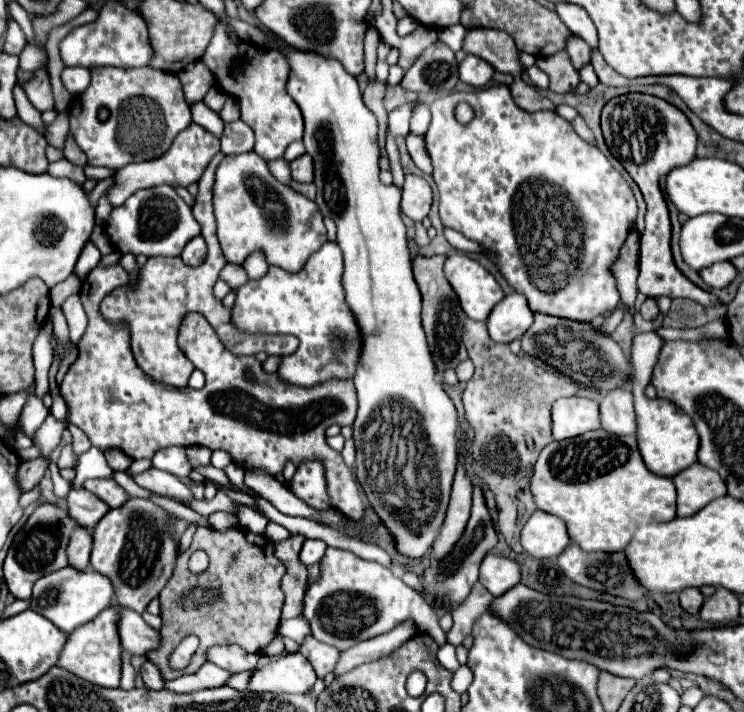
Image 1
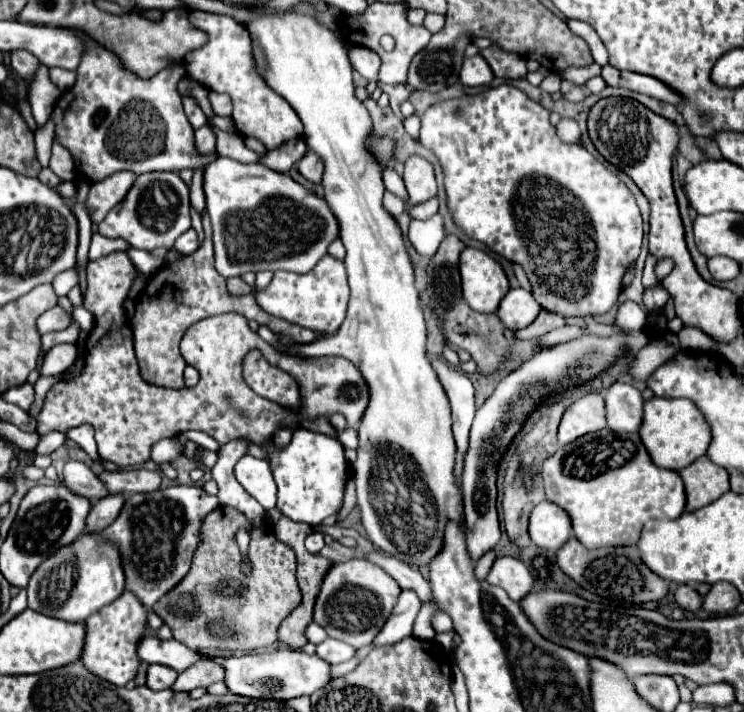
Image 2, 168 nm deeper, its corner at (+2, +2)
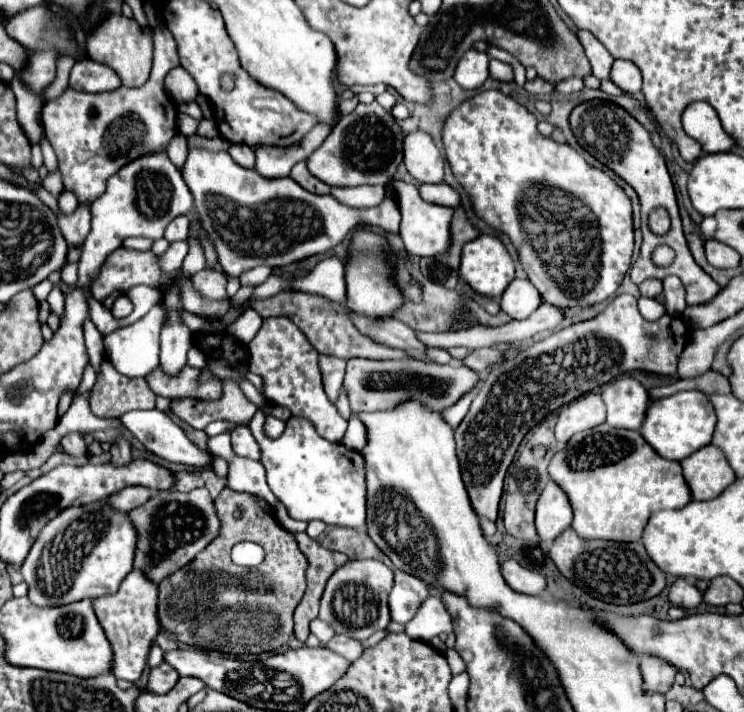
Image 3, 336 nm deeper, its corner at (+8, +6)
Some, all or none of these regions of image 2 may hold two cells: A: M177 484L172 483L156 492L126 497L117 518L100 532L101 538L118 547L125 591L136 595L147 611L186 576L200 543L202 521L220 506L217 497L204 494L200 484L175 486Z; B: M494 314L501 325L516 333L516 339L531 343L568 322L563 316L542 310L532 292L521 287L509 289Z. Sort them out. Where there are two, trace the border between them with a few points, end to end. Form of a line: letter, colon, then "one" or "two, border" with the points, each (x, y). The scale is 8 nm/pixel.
A: one
B: two, border (541, 309), (530, 323), (523, 329), (515, 332)

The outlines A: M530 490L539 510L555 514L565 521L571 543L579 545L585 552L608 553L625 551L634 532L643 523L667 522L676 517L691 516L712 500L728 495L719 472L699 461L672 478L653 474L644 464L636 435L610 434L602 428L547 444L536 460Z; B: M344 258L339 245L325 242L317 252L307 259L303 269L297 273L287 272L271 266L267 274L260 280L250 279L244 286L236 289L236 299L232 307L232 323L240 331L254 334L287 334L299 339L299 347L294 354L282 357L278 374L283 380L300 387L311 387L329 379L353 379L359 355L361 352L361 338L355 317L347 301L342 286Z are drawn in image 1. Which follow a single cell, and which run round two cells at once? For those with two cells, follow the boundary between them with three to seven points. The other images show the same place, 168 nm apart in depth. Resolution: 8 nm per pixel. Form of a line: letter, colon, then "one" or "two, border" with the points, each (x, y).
A: two, border (672, 478), (676, 493), (676, 516)
B: one

